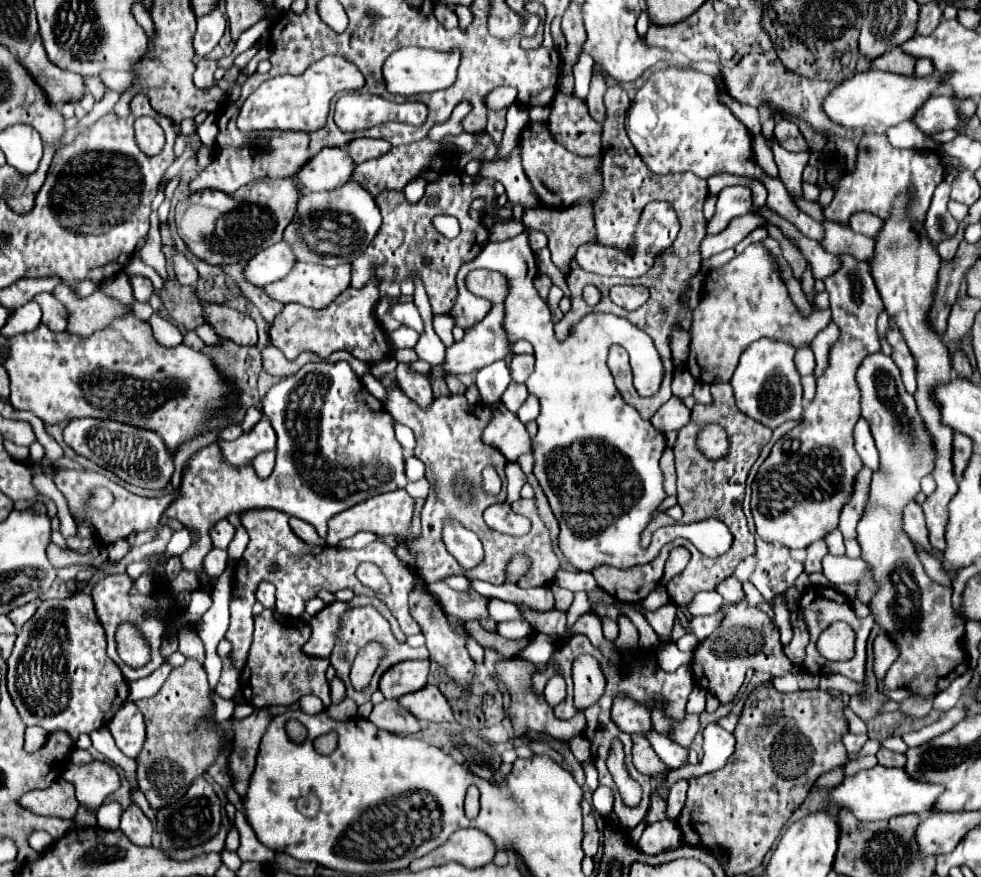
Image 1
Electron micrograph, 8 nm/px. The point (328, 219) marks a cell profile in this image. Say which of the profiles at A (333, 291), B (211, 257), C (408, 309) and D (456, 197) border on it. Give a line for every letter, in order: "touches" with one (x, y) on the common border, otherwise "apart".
A: touches (322, 264)
B: touches (292, 218)
C: apart
D: touches (376, 232)

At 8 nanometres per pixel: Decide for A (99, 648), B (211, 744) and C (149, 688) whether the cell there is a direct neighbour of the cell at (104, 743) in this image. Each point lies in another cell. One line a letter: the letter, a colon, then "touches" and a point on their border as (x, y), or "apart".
A: touches (98, 727)
B: touches (135, 773)
C: apart

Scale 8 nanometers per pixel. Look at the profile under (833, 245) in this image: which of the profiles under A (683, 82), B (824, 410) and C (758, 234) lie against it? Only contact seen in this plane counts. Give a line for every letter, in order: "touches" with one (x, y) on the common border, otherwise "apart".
A: touches (824, 233)
B: touches (852, 256)
C: apart

